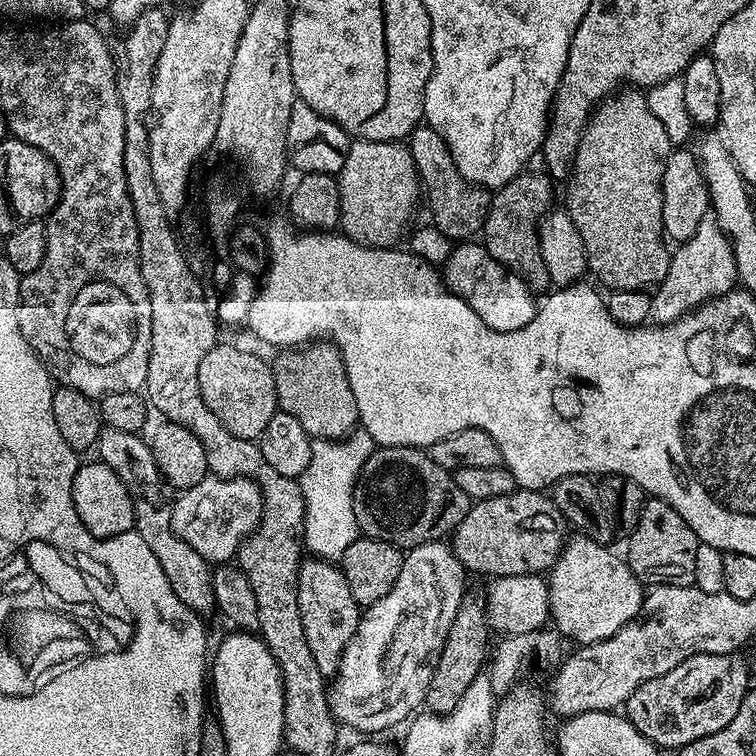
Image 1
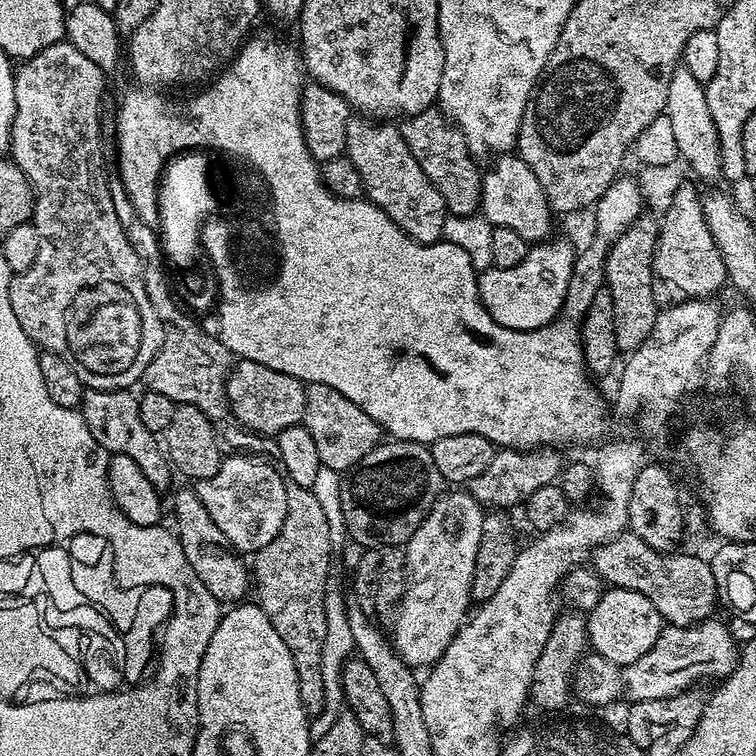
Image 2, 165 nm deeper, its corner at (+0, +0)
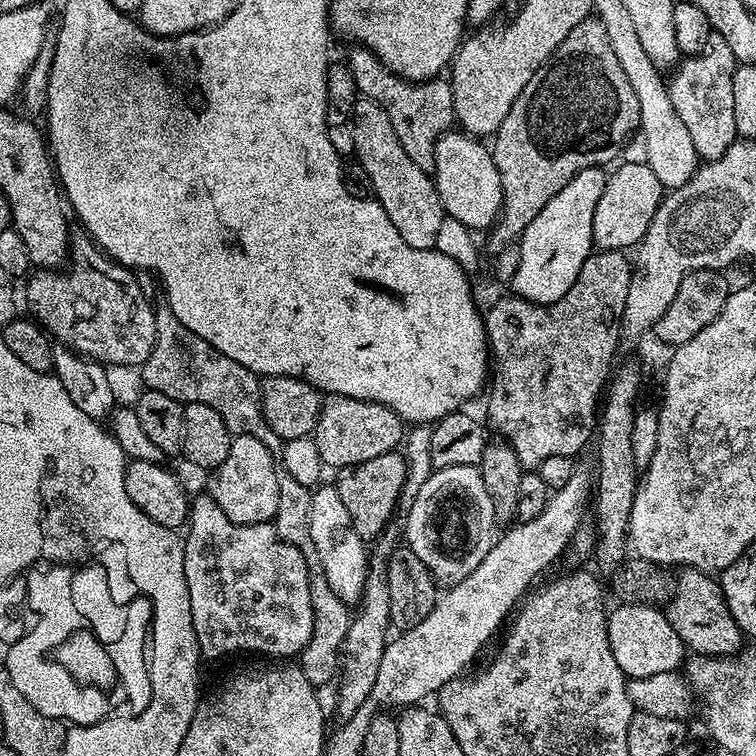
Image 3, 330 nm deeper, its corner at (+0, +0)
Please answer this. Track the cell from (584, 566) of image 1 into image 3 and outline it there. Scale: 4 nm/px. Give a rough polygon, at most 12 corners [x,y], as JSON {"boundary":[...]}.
{"boundary":[[650,604],[608,612],[610,650],[628,678],[674,672],[686,658]]}

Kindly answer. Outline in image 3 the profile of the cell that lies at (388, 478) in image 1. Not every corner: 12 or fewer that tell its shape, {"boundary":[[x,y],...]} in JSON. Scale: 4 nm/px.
{"boundary":[[399,451],[339,469],[334,483],[365,542],[404,496]]}

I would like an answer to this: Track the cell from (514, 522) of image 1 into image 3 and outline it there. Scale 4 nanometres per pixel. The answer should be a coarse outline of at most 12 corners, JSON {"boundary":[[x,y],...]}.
{"boundary":[[681,567],[666,615],[689,653],[735,657],[746,637],[719,579]]}

